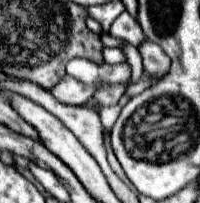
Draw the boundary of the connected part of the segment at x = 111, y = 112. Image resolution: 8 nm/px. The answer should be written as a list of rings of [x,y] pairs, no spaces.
[[[120,104],[100,108],[100,120],[102,120],[102,126],[104,126],[106,130],[110,130],[110,128],[114,126],[114,122],[116,122],[116,118],[118,118],[120,110],[122,110],[122,106],[120,106]]]

